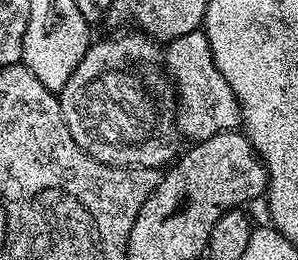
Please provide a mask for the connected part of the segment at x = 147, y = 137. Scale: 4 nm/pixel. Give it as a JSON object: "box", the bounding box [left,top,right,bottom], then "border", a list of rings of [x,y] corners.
{"box":[58,31,181,169],"border":[[[127,31],[124,37],[111,37],[108,41],[99,41],[88,48],[87,54],[81,59],[77,71],[69,75],[69,83],[65,83],[63,89],[58,90],[59,106],[65,115],[65,123],[69,127],[69,135],[73,135],[80,147],[84,149],[90,157],[96,157],[103,165],[117,165],[124,169],[158,169],[170,166],[172,162],[180,156],[179,141],[181,134],[179,132],[179,122],[177,120],[177,89],[170,77],[167,76],[165,68],[165,53],[161,48],[160,42],[154,37],[147,36],[146,33],[138,31]]]}

